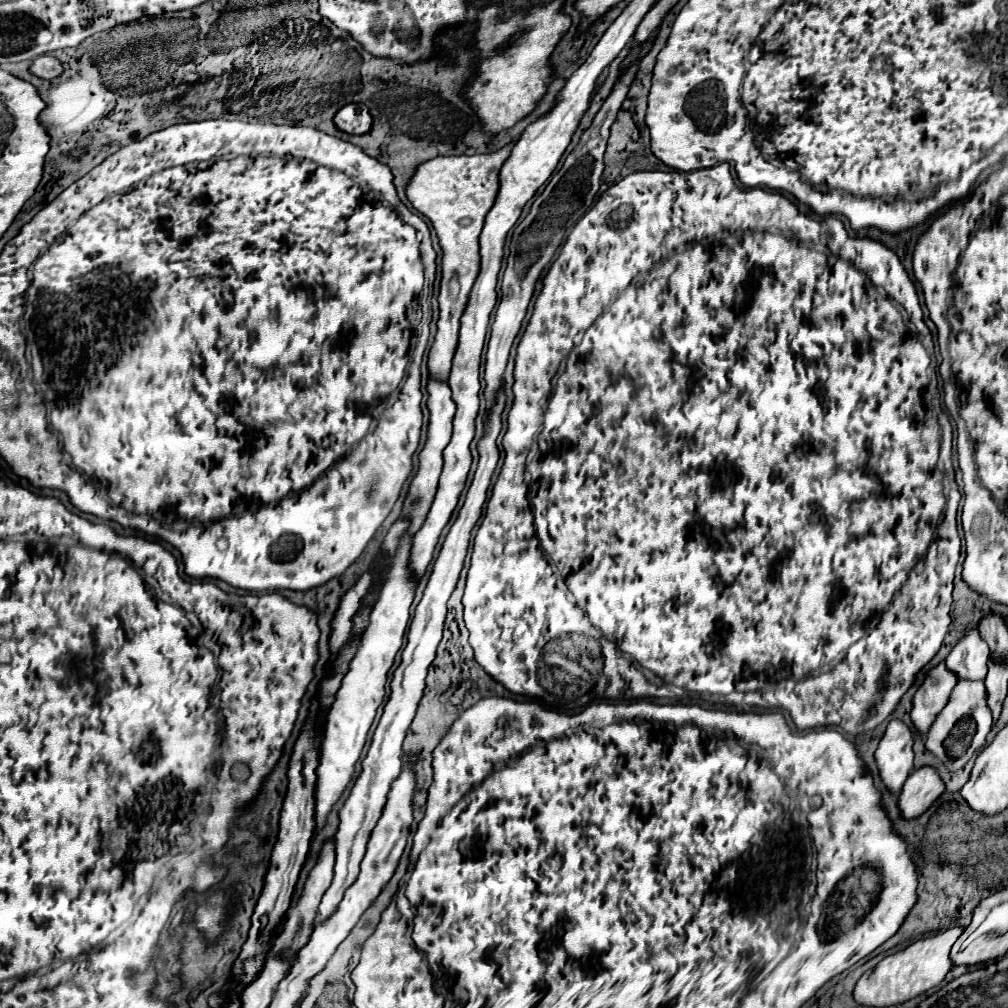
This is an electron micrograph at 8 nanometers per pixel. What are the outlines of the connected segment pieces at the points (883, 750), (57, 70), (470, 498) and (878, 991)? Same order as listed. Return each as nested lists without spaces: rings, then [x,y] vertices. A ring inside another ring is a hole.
[[[891,720],[875,752],[877,770],[883,786],[899,794],[907,776],[913,772],[913,732],[901,720]]]
[[[41,56],[41,58],[33,60],[31,70],[39,78],[55,78],[61,74],[61,62],[55,60],[53,56]]]
[[[501,386],[497,390],[497,394],[495,394],[495,406],[491,408],[491,414],[487,416],[485,434],[477,442],[479,466],[477,466],[473,484],[471,484],[471,488],[467,492],[465,504],[459,510],[459,516],[457,516],[455,524],[451,526],[451,530],[449,530],[449,534],[447,534],[447,538],[443,542],[439,558],[435,560],[435,566],[433,566],[433,572],[429,576],[427,588],[425,588],[423,598],[421,598],[421,602],[419,602],[419,606],[415,610],[415,616],[413,616],[413,622],[411,622],[411,628],[409,628],[409,634],[407,634],[407,646],[403,650],[401,664],[393,672],[391,694],[389,694],[389,700],[385,704],[385,712],[383,712],[383,716],[379,720],[379,726],[377,726],[377,730],[373,734],[371,748],[369,748],[367,756],[361,762],[361,774],[353,784],[351,796],[345,800],[345,804],[343,804],[343,808],[339,812],[341,822],[339,822],[339,830],[335,834],[335,848],[337,848],[335,876],[333,876],[333,882],[327,888],[327,892],[323,894],[323,900],[319,904],[319,920],[321,922],[325,922],[327,918],[333,916],[339,902],[343,900],[345,890],[349,888],[349,884],[353,884],[357,880],[359,864],[361,864],[361,860],[365,856],[365,846],[367,846],[369,834],[371,834],[371,830],[375,828],[375,824],[377,824],[377,820],[381,816],[383,804],[387,800],[387,792],[391,788],[391,780],[395,780],[395,776],[399,776],[401,754],[403,754],[403,738],[405,738],[405,732],[407,732],[407,728],[409,728],[409,724],[411,724],[411,720],[415,716],[419,698],[423,694],[427,668],[435,658],[437,644],[441,642],[443,622],[445,622],[445,614],[447,614],[447,600],[449,600],[449,596],[455,590],[455,584],[459,580],[459,572],[463,568],[463,560],[465,560],[465,554],[467,554],[467,544],[469,544],[469,538],[471,538],[471,530],[473,530],[475,522],[481,516],[481,508],[483,508],[483,502],[485,502],[485,496],[487,496],[487,488],[489,488],[493,470],[495,470],[497,460],[499,460],[499,450],[497,450],[495,440],[497,440],[497,436],[501,432],[501,412],[503,412],[503,408],[505,408],[505,392],[503,392],[503,386]]]
[[[951,926],[937,934],[919,938],[913,944],[905,946],[903,950],[883,958],[871,972],[865,972],[859,978],[855,992],[853,992],[855,1002],[865,1004],[865,1006],[893,1006],[893,1004],[907,1002],[907,1000],[931,990],[933,986],[941,984],[945,980],[945,976],[949,974],[949,970],[953,968],[949,950],[961,934],[963,934],[963,928]]]

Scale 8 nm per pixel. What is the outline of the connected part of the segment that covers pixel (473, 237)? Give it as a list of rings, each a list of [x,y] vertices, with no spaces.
[[[513,144],[503,146],[501,150],[489,154],[473,156],[437,156],[421,164],[407,184],[407,198],[415,210],[431,220],[435,226],[439,246],[443,250],[441,258],[441,286],[439,286],[439,320],[435,342],[429,350],[429,376],[435,380],[447,382],[451,360],[455,354],[459,338],[459,320],[465,310],[471,286],[479,274],[479,234],[485,224],[485,216],[495,204],[499,194],[499,170],[507,156],[511,154]]]

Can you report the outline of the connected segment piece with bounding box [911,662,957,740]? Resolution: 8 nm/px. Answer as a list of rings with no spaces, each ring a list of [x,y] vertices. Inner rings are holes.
[[[941,662],[927,674],[925,682],[915,692],[911,722],[923,740],[925,740],[931,724],[935,722],[935,716],[947,704],[949,694],[955,688],[955,684],[957,684],[955,676],[951,672],[947,672],[945,662]]]

